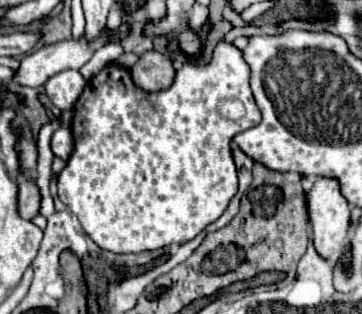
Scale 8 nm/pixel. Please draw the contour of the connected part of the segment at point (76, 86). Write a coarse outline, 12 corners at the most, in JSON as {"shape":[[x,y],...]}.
{"shape":[[65,70],[45,82],[59,110],[71,110],[87,80]]}

